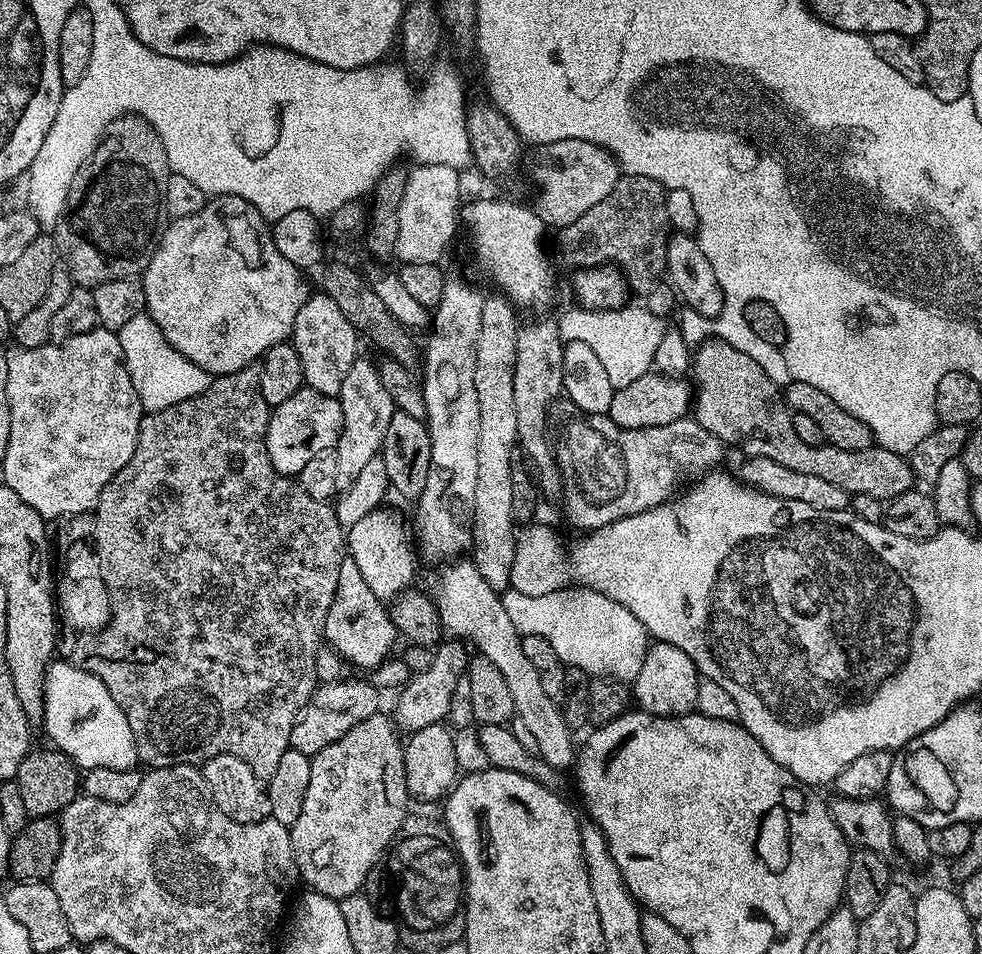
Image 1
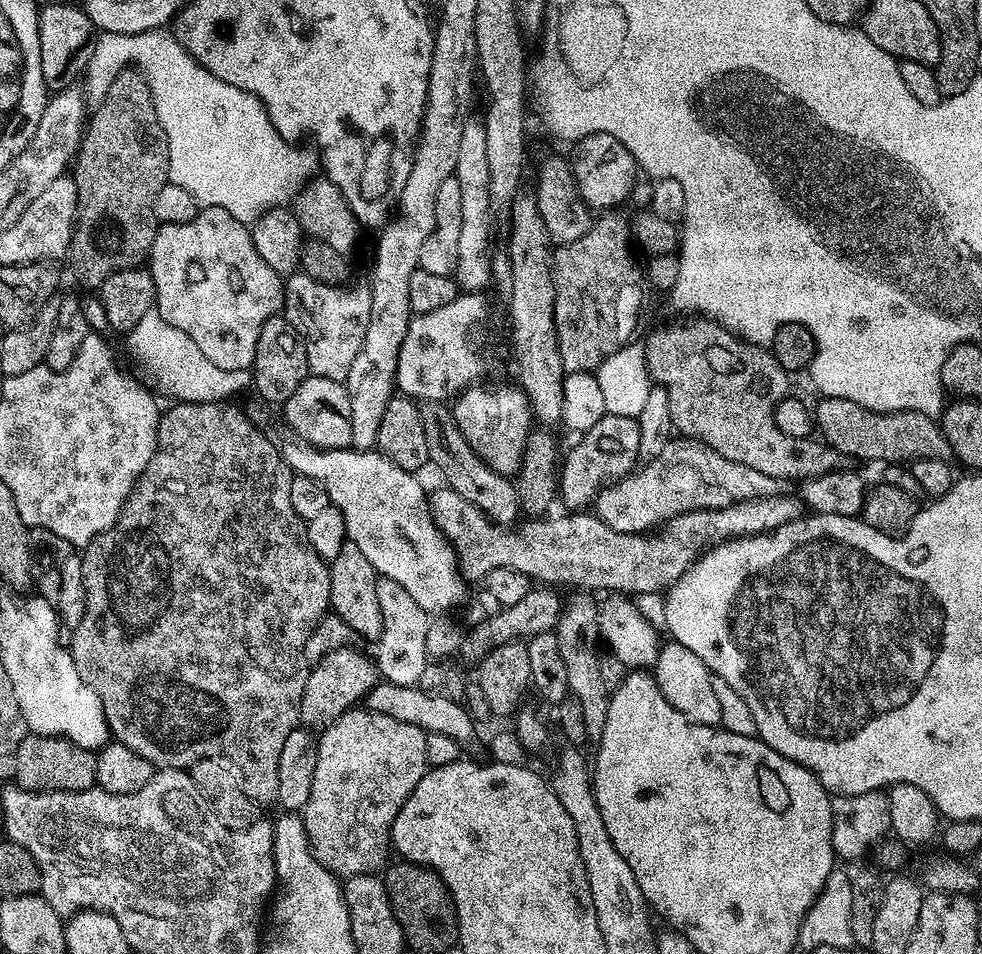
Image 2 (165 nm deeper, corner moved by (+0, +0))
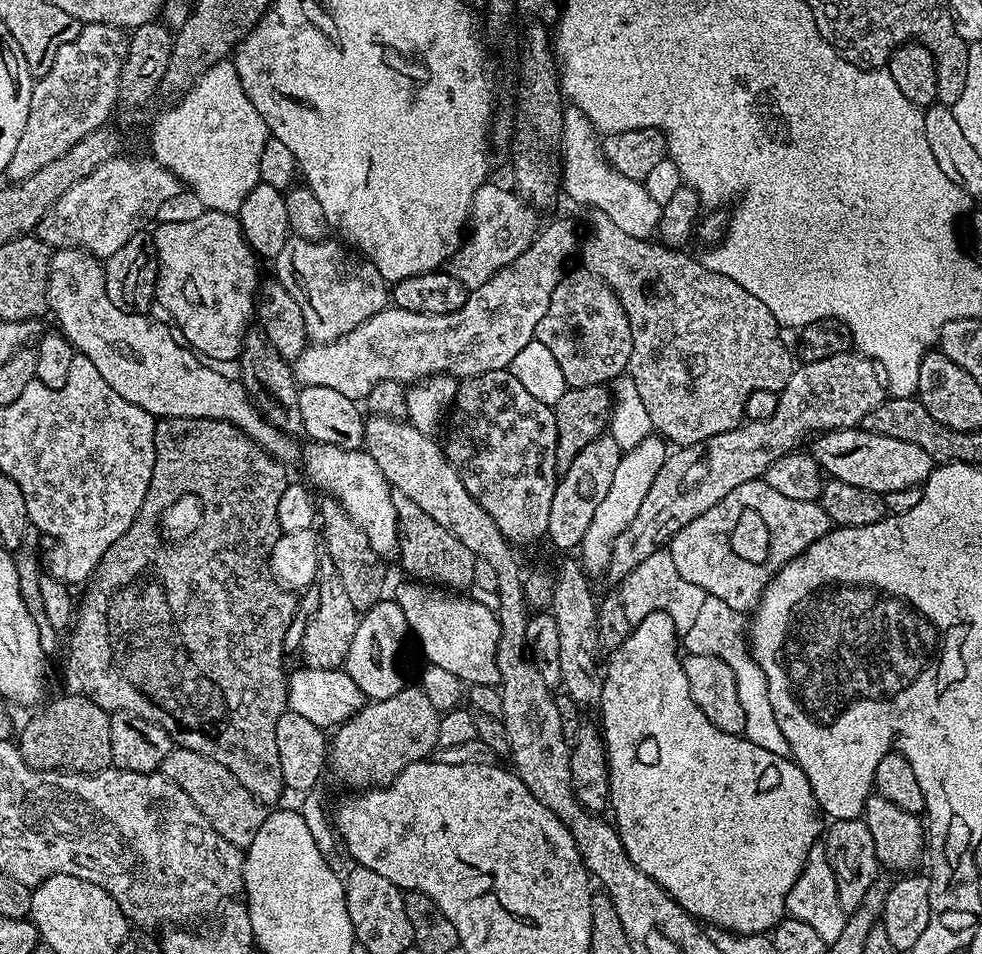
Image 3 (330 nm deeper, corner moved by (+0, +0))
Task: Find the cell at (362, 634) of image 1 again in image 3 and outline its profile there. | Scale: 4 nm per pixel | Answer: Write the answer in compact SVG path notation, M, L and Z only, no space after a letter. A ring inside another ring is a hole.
M331 498L321 499L318 504L318 524L324 527L324 536L322 532L322 548L326 555L330 558L330 562L334 562L334 570L338 570L338 574L342 578L342 586L346 586L346 594L350 598L350 602L354 602L357 610L367 610L373 608L377 600L381 599L384 588L384 568L382 558L374 550L374 546L370 546L370 538L366 538L366 534L358 526L358 522L354 522L354 518L350 518L350 514L346 514L346 510L338 501Z

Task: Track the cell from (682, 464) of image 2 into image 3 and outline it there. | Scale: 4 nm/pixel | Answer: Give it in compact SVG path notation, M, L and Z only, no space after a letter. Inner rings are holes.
M761 478L742 482L742 486L730 490L730 494L726 494L726 498L722 498L716 506L710 506L710 510L678 530L670 541L670 553L682 578L700 586L708 596L722 598L726 606L744 614L759 604L761 594L782 566L798 558L798 554L818 542L818 538L826 535L832 527L832 519L817 501L798 502L798 498L786 498Z

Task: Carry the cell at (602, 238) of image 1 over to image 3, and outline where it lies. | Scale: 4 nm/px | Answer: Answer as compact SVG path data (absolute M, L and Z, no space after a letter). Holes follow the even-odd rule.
M577 266L573 272L567 272L561 275L560 281L554 286L554 294L550 294L550 306L546 314L542 314L542 322L538 322L534 339L542 342L542 346L546 346L550 354L554 354L554 359L562 370L562 378L569 388L607 385L625 375L632 349L632 335L624 307L617 298L616 291L587 268Z

